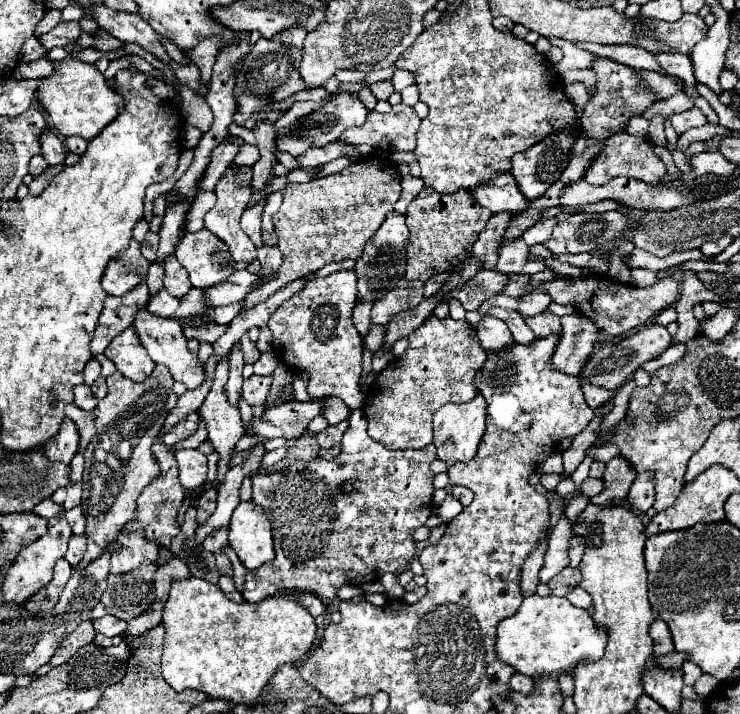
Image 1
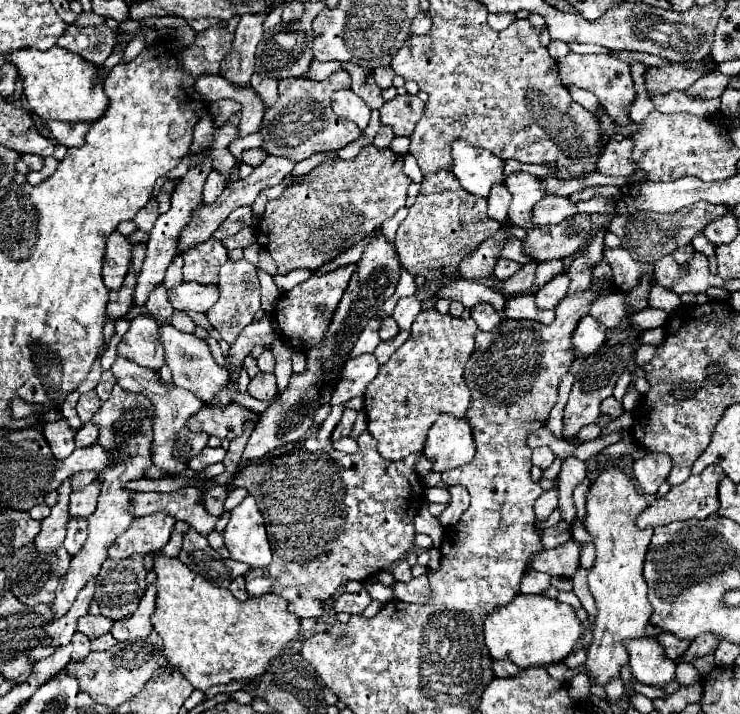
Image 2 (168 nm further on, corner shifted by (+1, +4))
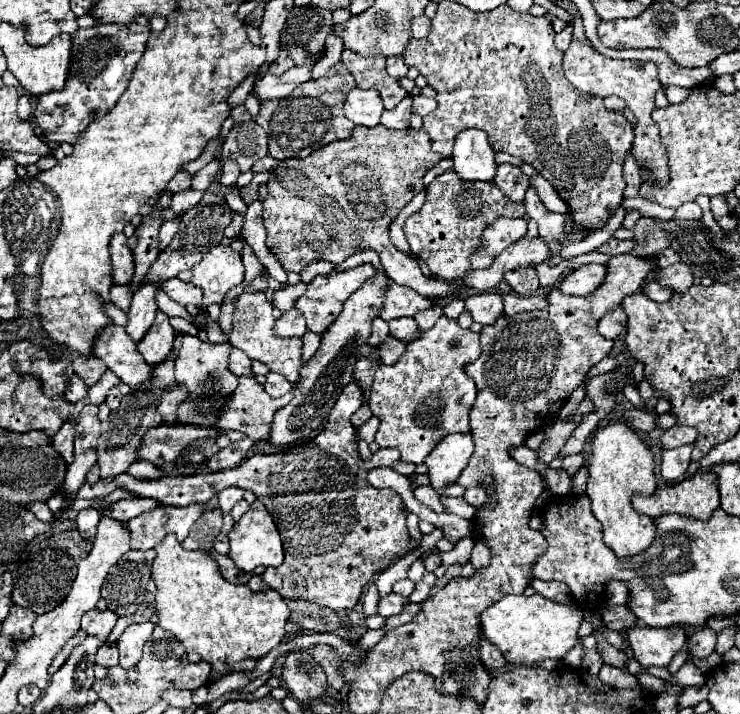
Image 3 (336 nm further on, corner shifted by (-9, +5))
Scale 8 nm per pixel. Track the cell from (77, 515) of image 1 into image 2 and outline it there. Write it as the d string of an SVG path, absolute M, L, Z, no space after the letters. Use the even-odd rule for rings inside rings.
M94 479L86 489L74 491L70 495L70 515L88 519L96 509L98 493L100 493L100 481L98 479Z

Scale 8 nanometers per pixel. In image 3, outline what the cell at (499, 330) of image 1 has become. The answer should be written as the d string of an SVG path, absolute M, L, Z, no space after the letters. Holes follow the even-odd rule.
M484 292L466 298L466 310L472 314L474 322L478 324L494 324L500 314L504 314L502 308L502 296Z

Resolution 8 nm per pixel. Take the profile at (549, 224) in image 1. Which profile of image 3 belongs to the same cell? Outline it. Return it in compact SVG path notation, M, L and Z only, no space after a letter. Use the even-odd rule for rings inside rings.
M536 176L530 180L530 184L536 188L542 204L550 210L550 212L558 212L562 216L570 216L570 206L560 198L560 194L554 190L554 186L542 178L542 176Z

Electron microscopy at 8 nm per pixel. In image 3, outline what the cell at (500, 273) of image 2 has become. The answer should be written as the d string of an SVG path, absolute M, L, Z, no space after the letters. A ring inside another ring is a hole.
M516 268L506 272L504 276L508 280L508 284L514 288L514 292L518 294L534 294L540 286L538 286L538 276L534 268Z

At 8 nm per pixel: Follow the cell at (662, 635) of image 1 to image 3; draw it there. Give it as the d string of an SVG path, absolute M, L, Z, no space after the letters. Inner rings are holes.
M704 626L702 630L694 632L688 638L688 656L696 660L704 660L714 652L714 644L716 644L716 632Z

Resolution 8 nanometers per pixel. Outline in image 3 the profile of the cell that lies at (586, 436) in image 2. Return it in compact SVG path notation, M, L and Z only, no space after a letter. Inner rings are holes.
M580 452L580 454L572 454L572 456L566 456L564 462L562 462L562 468L564 468L570 476L574 476L582 466L584 466L584 454L582 454L582 452Z

